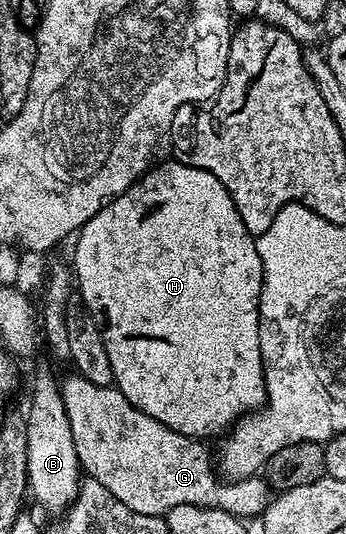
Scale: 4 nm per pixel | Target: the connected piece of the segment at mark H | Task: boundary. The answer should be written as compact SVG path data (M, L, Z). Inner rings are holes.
M161 161L136 181L122 196L106 203L92 219L75 235L76 251L70 257L70 266L74 271L74 282L78 287L80 301L85 302L96 321L96 327L102 332L102 340L106 344L106 356L110 356L110 368L115 389L121 390L146 416L166 424L187 438L209 440L215 434L223 435L239 418L253 413L264 405L268 389L264 386L264 365L262 364L262 348L260 347L260 293L264 269L258 256L258 248L253 234L246 232L246 224L242 224L242 216L238 216L238 208L226 192L222 180L202 168L187 161Z

